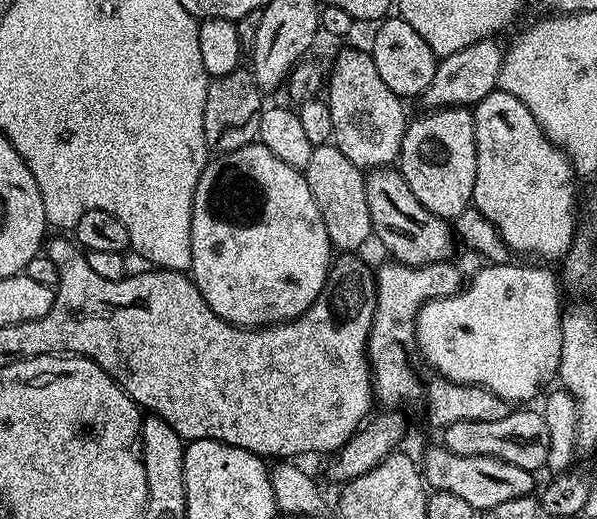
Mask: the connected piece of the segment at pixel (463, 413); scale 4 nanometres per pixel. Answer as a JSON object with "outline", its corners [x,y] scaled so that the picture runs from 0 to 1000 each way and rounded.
{"outline":[[[648,503],[650,507],[643,507],[637,516],[628,516],[626,522],[626,574],[630,586],[626,588],[626,595],[623,597],[623,624],[620,626],[620,642],[616,644],[616,696],[623,709],[623,751],[626,755],[628,767],[631,771],[637,769],[640,775],[647,776],[652,786],[663,788],[672,780],[668,776],[690,776],[695,769],[704,769],[710,761],[710,784],[717,790],[717,807],[725,815],[732,827],[742,827],[755,819],[760,811],[841,811],[841,803],[848,803],[854,790],[854,778],[849,769],[843,769],[841,765],[834,765],[826,753],[817,753],[811,746],[794,746],[782,738],[755,738],[754,732],[745,730],[742,726],[724,726],[724,732],[719,734],[717,740],[712,742],[707,732],[704,732],[704,723],[695,715],[693,709],[683,701],[683,669],[677,661],[688,663],[692,659],[693,647],[697,644],[697,613],[700,611],[700,603],[704,601],[704,593],[710,590],[712,584],[719,584],[720,580],[727,580],[729,576],[739,576],[740,572],[754,572],[760,563],[772,559],[779,551],[781,545],[781,530],[776,530],[774,524],[769,522],[767,516],[762,514],[762,505],[745,503],[742,507],[715,507],[714,511],[707,511],[705,514],[695,514],[693,511],[680,511],[678,507],[667,507],[662,503]]]}

